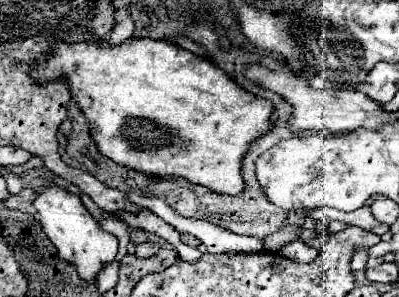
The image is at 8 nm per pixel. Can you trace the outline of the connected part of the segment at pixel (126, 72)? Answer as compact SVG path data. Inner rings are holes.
M130 38L120 46L100 42L56 44L44 66L32 72L36 80L48 82L64 76L72 88L76 104L90 122L98 150L116 164L140 170L148 176L182 176L192 184L202 184L218 194L238 196L246 184L242 178L242 158L260 136L272 130L272 102L244 90L234 78L210 60L196 56L172 42Z

